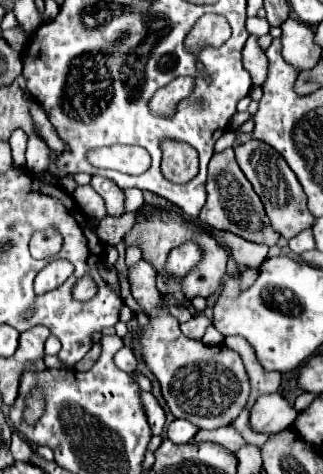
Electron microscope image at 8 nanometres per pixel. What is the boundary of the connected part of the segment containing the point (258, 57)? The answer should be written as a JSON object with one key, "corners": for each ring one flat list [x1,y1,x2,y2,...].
{"corners":[[254,35,248,37,242,57,244,57,242,59,244,69,250,73,253,86,262,86,262,83,266,81,266,73,268,73,268,59,264,51,258,47]]}

